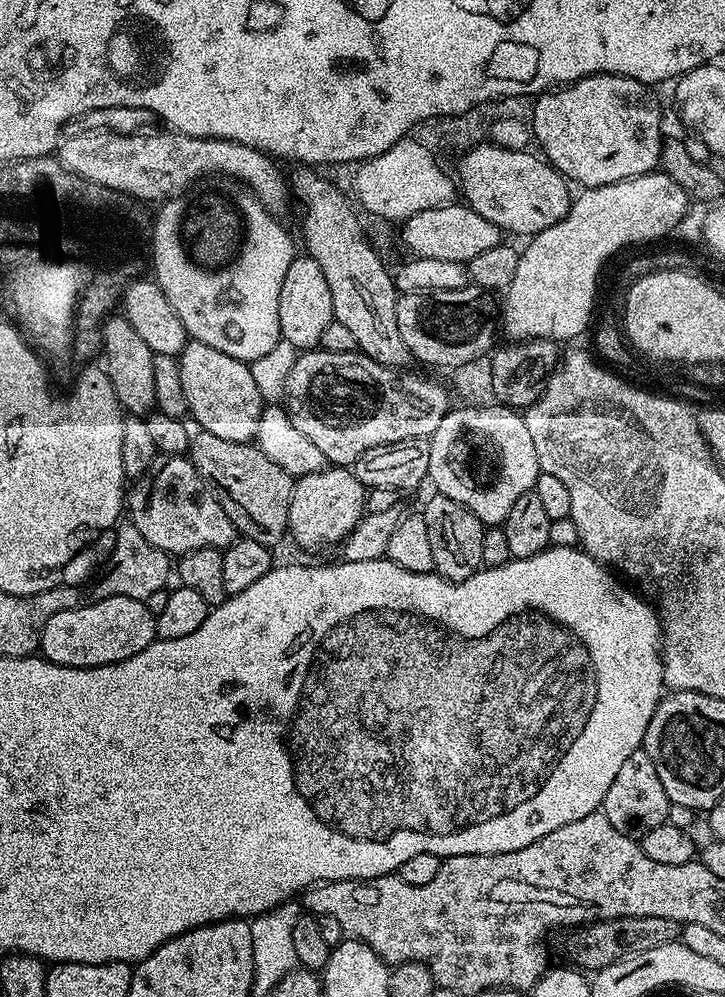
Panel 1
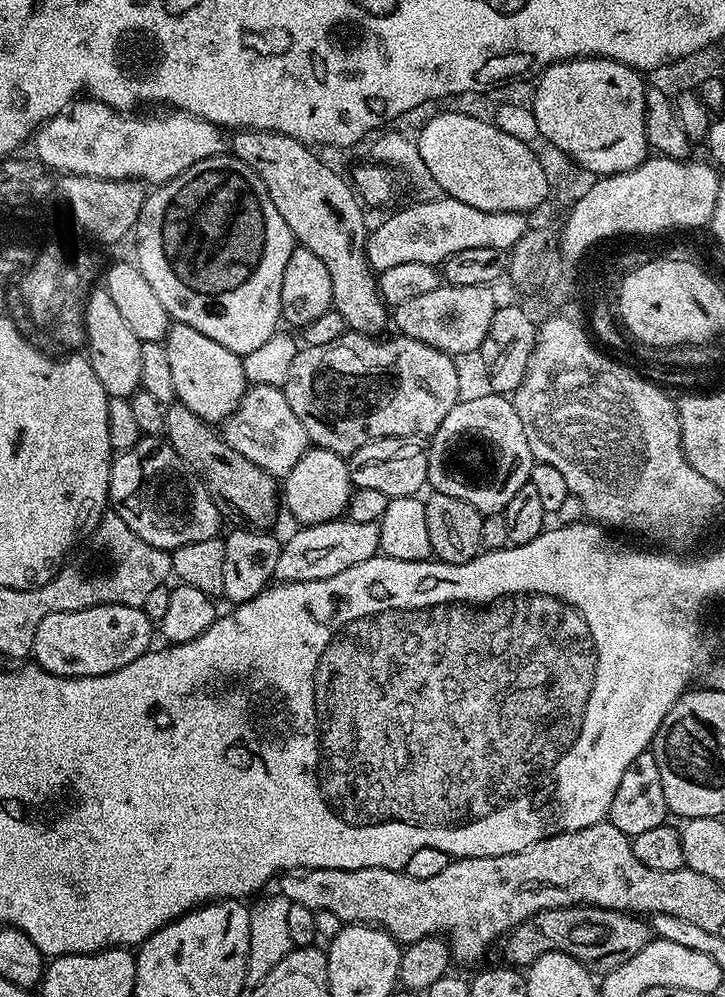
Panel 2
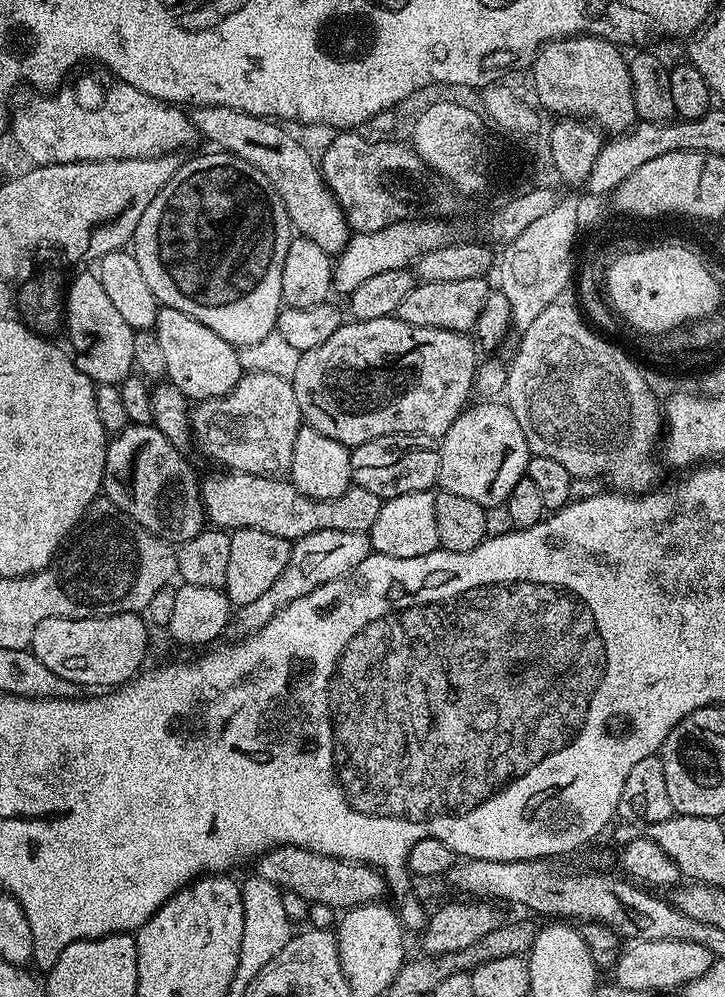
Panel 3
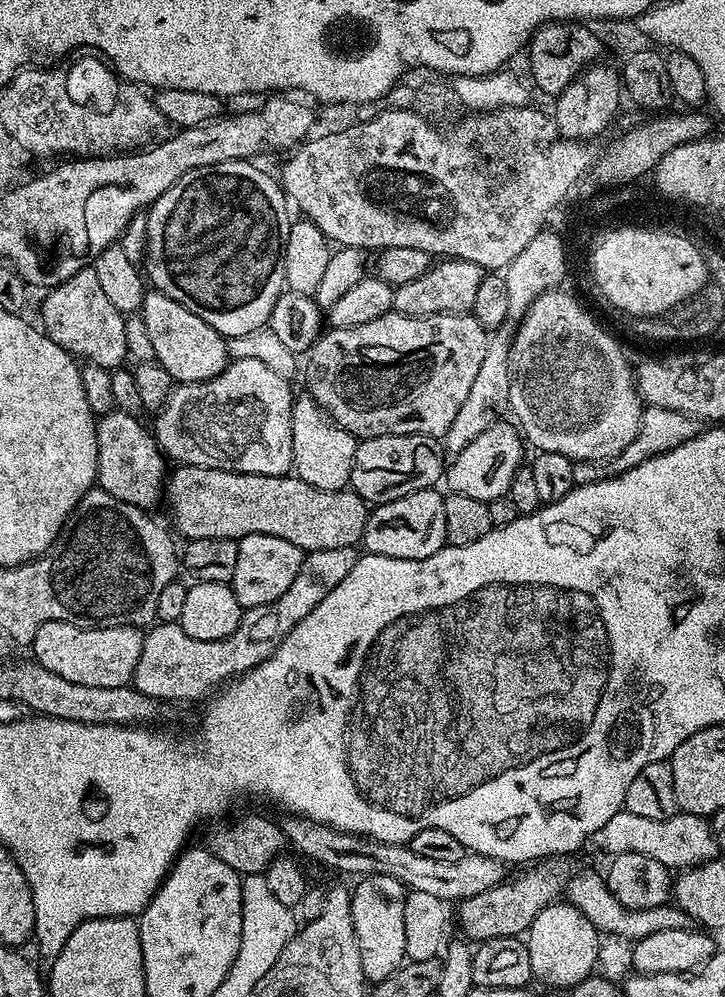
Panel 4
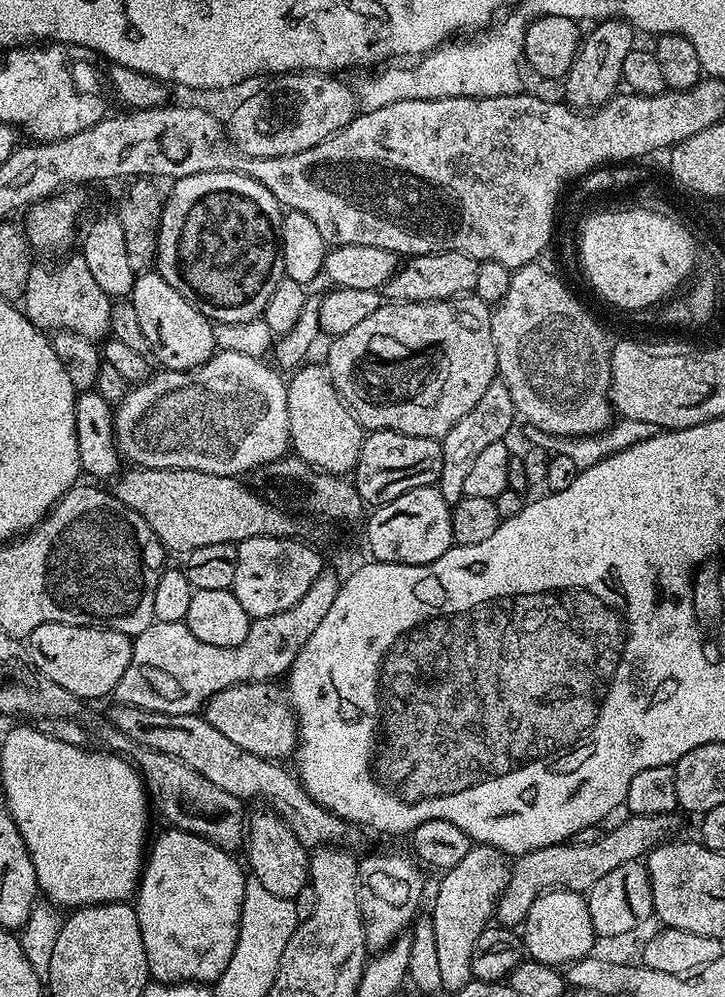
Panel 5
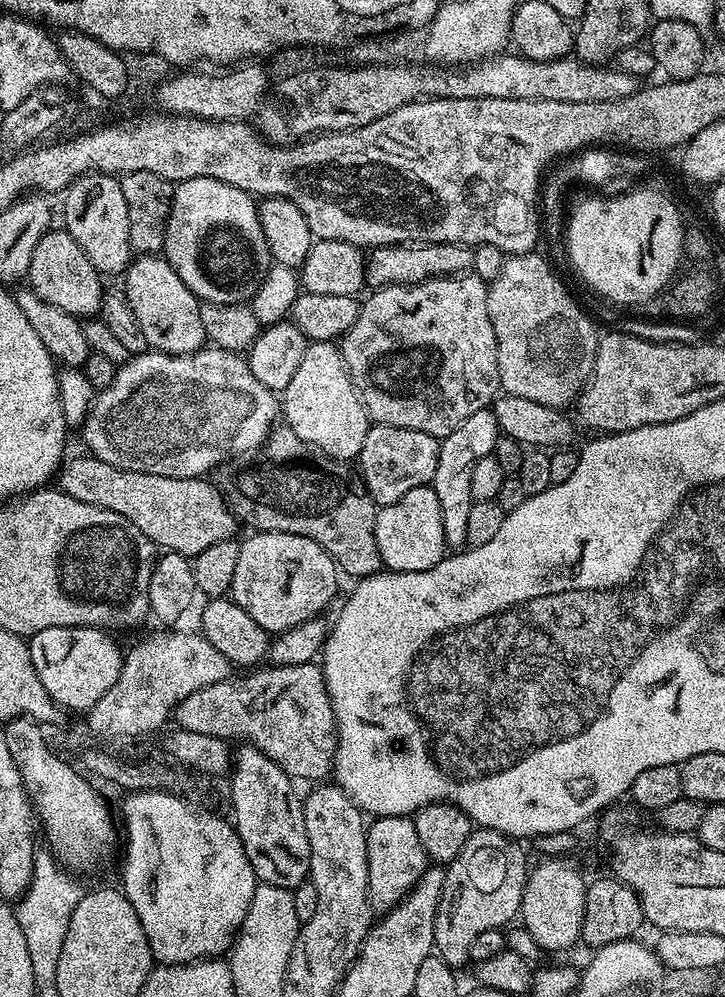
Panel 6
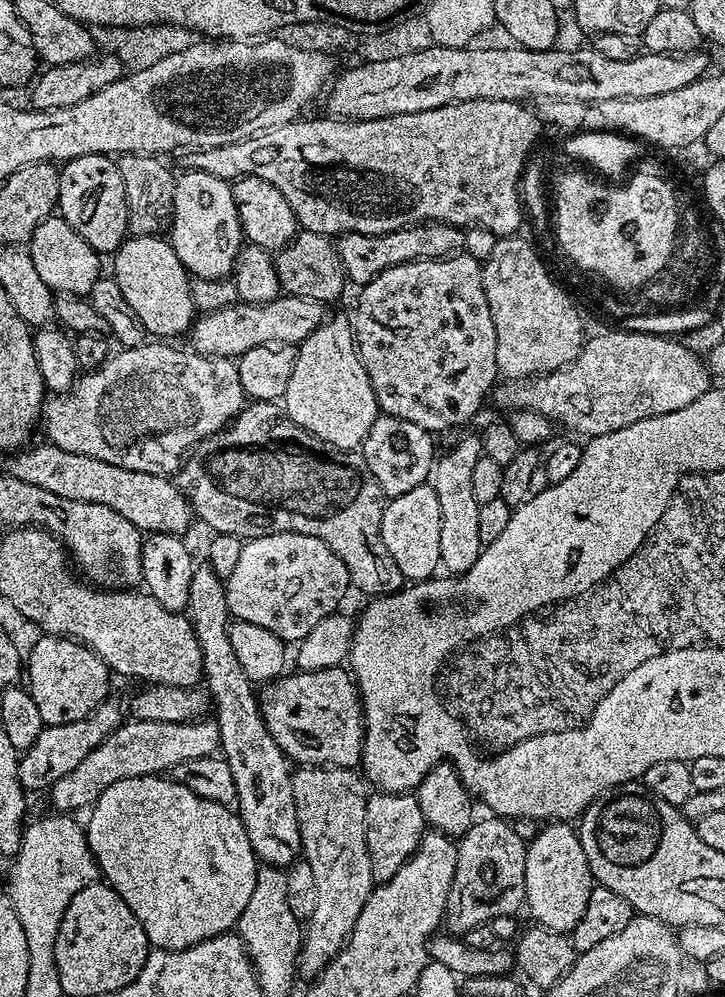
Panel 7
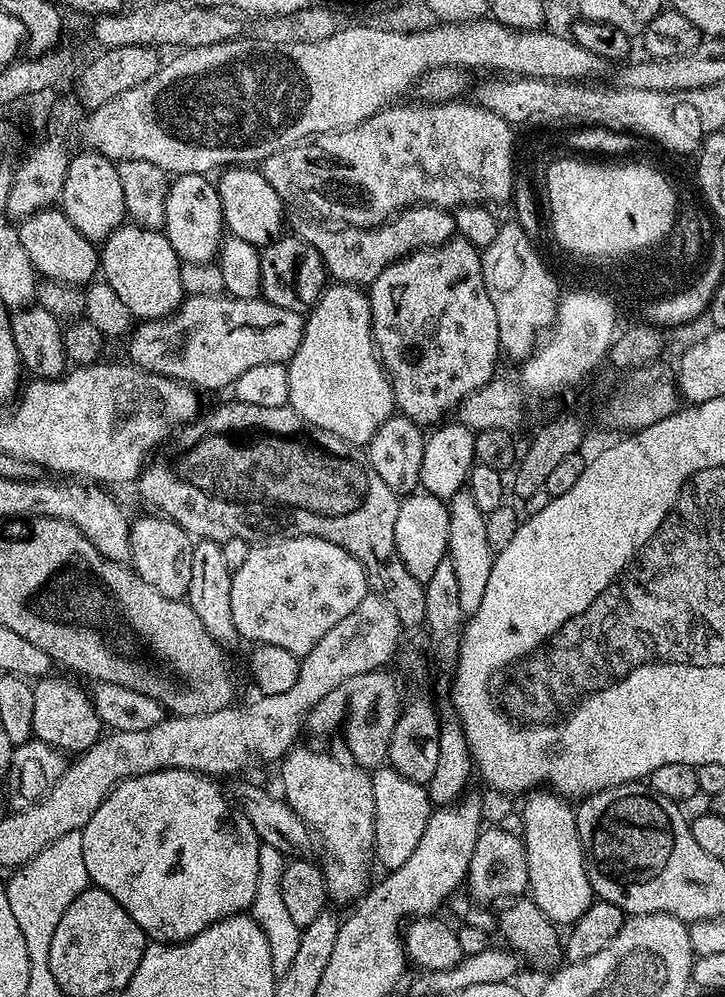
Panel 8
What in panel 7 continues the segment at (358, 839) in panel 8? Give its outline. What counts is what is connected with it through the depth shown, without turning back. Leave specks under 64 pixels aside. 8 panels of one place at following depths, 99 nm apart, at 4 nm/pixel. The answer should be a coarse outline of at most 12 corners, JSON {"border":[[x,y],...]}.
{"border":[[359,771],[292,773],[318,903],[298,972],[344,948],[374,881]]}

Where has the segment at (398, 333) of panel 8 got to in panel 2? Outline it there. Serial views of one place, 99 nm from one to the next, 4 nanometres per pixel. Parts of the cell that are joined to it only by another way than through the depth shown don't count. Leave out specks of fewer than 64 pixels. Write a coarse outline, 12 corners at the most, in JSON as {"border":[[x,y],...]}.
{"border":[[348,330],[304,346],[283,389],[347,458],[430,438],[461,399],[426,342]]}

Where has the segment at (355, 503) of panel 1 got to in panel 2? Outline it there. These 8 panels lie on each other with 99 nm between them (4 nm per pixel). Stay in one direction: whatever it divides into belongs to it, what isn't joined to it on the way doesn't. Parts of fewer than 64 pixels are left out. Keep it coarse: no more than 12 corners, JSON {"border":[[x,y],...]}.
{"border":[[309,447],[283,477],[300,526],[339,520],[354,485],[348,461]]}

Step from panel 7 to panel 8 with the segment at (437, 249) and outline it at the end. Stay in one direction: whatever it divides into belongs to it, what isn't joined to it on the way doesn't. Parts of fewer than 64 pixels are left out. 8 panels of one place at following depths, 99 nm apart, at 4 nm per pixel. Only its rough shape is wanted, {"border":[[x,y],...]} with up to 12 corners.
{"border":[[414,204],[371,228],[304,224],[333,281],[371,286],[396,260],[457,235]]}

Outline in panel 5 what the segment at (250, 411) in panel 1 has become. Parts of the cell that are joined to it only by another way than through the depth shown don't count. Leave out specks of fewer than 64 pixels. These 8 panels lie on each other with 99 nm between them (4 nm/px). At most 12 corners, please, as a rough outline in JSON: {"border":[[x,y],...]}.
{"border":[[137,275],[130,297],[164,370],[215,356],[214,324],[166,278]]}

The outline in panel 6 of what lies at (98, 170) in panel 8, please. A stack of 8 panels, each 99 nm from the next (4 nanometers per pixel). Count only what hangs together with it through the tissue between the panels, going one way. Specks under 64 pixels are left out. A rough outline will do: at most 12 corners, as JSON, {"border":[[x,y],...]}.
{"border":[[87,172],[66,189],[63,231],[97,272],[134,259],[119,179]]}

